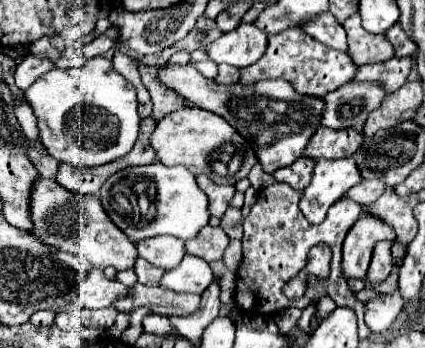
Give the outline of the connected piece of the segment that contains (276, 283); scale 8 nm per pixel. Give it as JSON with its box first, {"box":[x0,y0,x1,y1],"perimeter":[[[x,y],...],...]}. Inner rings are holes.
{"box":[236,183,362,315],"perimeter":[[[274,183],[274,185],[260,191],[260,195],[258,195],[260,201],[254,205],[250,217],[244,221],[244,241],[242,241],[244,255],[242,255],[242,263],[236,271],[236,277],[238,277],[236,279],[236,305],[246,313],[272,315],[272,313],[278,313],[278,311],[288,309],[288,307],[304,309],[310,301],[320,299],[322,295],[330,295],[336,305],[358,303],[356,293],[348,289],[346,277],[342,273],[342,243],[344,243],[346,233],[350,231],[350,227],[354,225],[354,221],[362,213],[362,205],[348,199],[348,197],[342,197],[340,201],[336,201],[330,207],[326,219],[320,225],[312,225],[306,221],[306,217],[302,215],[300,207],[298,207],[302,193],[304,191],[292,189],[286,183]],[[282,239],[286,245],[280,245]],[[318,243],[326,243],[332,249],[330,275],[324,281],[320,281],[320,287],[316,291],[308,289],[298,301],[284,297],[282,295],[284,283],[302,271],[302,263],[308,261],[308,251]]]}

